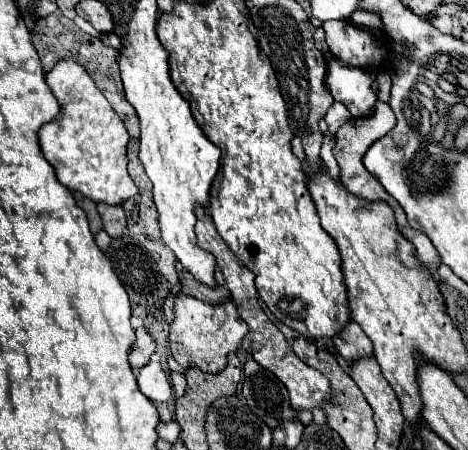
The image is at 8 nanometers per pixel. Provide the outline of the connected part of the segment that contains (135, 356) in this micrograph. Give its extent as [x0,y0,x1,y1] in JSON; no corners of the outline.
[129,328,155,370]

